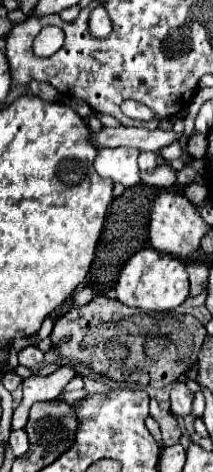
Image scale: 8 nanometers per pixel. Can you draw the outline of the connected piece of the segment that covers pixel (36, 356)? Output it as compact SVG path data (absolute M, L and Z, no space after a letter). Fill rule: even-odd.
M24 347L18 353L18 361L24 367L34 367L34 365L40 365L44 361L44 353L40 349L36 349L36 347Z

